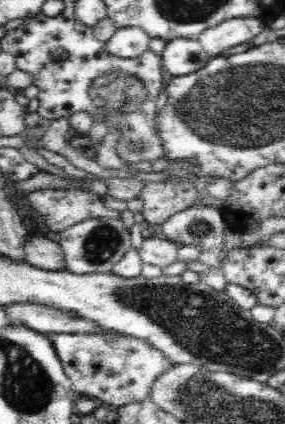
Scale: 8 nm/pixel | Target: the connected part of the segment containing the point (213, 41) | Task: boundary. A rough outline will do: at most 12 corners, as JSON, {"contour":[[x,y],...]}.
{"contour":[[230,18],[199,35],[212,58],[248,43],[266,23]]}

